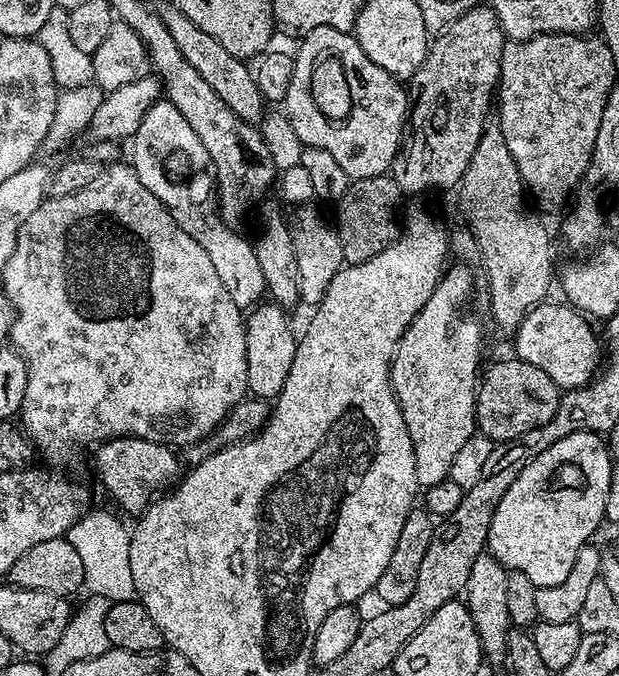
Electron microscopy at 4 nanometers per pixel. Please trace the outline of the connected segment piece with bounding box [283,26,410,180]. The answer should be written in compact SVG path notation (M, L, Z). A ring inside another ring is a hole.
M318 26L318 30L307 32L299 43L300 49L294 52L296 65L294 78L290 78L290 94L286 94L283 103L287 118L294 126L294 134L298 134L301 144L309 148L329 151L352 180L385 175L391 169L392 161L406 136L410 96L404 93L405 85L382 66L370 62L370 58L366 58L366 50L362 50L352 32ZM332 66L332 74L340 74L346 78L350 88L354 88L354 110L348 108L344 116L328 116L328 112L324 112L318 102L304 102L304 96L300 96L304 78L312 78L314 88L314 76L320 70L330 72L326 68Z

